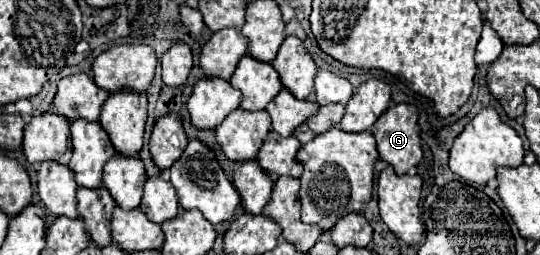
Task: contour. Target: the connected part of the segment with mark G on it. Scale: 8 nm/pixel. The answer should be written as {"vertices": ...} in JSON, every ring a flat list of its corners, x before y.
{"vertices":[[409,103,391,105,373,127,379,157,405,175,423,157,419,133,419,109]]}

